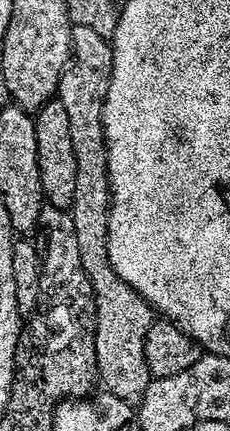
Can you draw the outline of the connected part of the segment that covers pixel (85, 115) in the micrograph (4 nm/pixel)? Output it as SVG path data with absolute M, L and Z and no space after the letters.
M76 24L73 27L72 59L65 73L62 74L58 100L64 104L71 125L72 142L76 148L76 196L72 207L74 231L80 244L80 260L84 264L84 272L90 277L96 300L96 360L101 381L106 381L105 389L111 394L120 396L125 402L134 404L141 399L152 380L152 373L144 358L144 340L150 331L150 325L156 321L155 311L150 303L133 290L127 282L112 268L106 237L108 236L108 220L110 219L110 176L106 163L106 137L103 135L102 106L106 98L108 84L111 80L113 45L109 39L94 28Z

